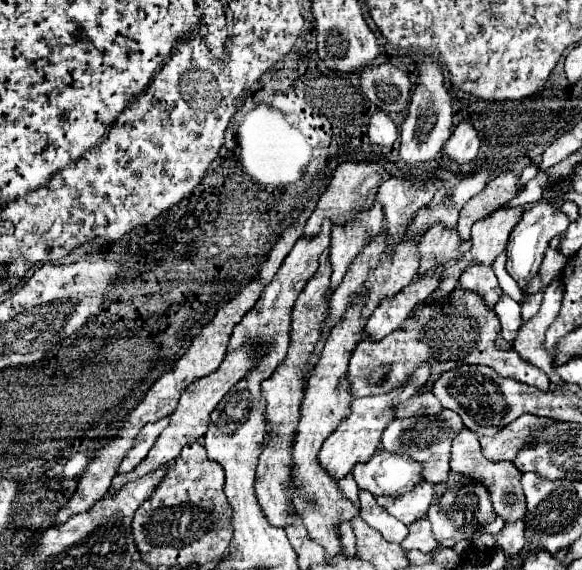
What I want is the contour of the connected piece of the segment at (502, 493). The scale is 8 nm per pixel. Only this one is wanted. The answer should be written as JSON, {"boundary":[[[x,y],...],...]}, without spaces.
{"boundary":[[[462,430],[452,444],[452,456],[450,456],[450,468],[454,474],[462,474],[466,478],[474,478],[478,482],[482,482],[486,486],[486,490],[490,492],[490,500],[494,506],[496,516],[500,516],[504,522],[518,522],[522,520],[524,512],[526,512],[526,500],[524,500],[524,492],[522,492],[522,472],[514,466],[514,462],[502,460],[502,462],[492,462],[486,460],[480,452],[480,444],[478,444],[478,436],[472,430]]]}

